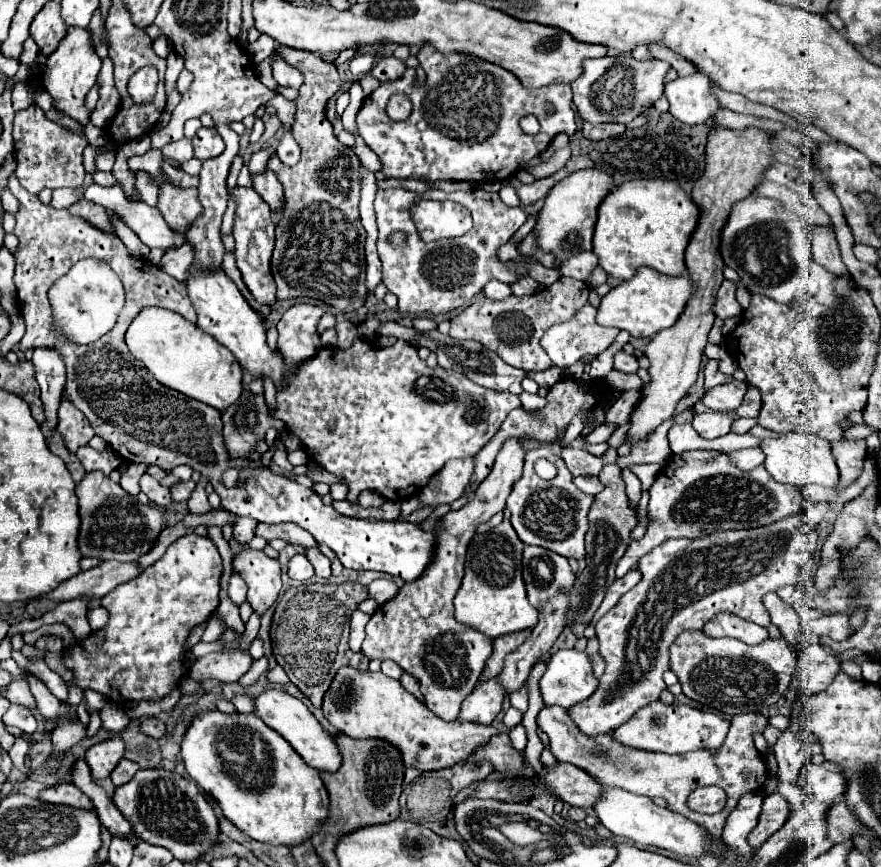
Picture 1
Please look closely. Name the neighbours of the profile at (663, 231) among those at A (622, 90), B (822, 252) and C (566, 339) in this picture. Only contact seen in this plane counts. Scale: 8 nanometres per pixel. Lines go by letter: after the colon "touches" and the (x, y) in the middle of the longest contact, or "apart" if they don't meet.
A: apart
B: apart
C: apart

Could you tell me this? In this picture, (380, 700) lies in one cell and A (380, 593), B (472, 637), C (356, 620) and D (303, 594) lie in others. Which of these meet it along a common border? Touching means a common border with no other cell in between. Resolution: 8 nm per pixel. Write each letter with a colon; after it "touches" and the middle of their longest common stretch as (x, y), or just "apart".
A: apart
B: touches (437, 715)
C: apart
D: touches (335, 675)

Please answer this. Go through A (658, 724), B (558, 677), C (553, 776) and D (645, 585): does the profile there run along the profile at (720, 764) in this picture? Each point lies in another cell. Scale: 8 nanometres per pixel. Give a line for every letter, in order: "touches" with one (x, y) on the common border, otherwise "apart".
A: touches (672, 753)
B: touches (557, 705)
C: touches (585, 770)
D: touches (580, 730)

